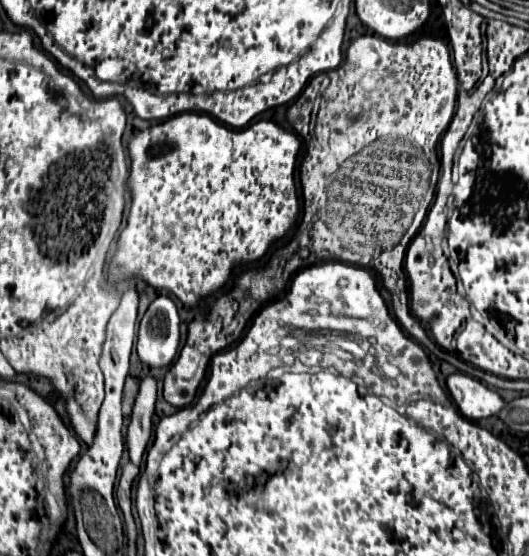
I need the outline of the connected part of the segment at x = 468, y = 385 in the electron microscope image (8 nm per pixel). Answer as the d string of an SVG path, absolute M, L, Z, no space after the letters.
M455 372L447 378L447 388L461 414L469 420L495 416L505 406L505 400L495 390L461 372Z

